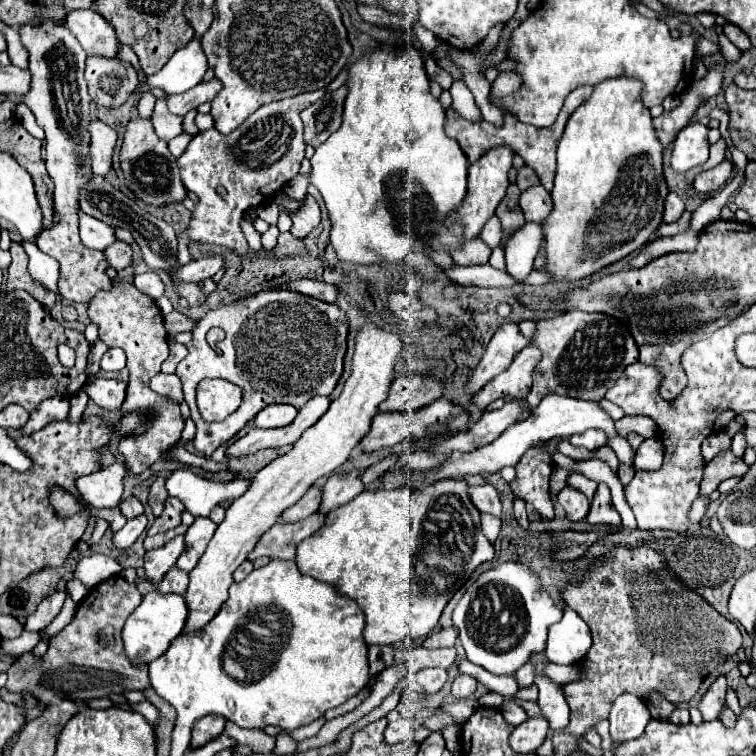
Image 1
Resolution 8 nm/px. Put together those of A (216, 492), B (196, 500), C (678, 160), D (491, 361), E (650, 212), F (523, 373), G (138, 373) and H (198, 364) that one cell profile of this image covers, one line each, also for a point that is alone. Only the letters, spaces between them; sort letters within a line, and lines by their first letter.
A B
C
D
E
F
G
H

